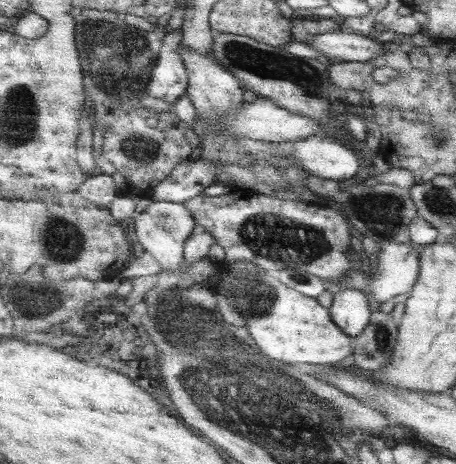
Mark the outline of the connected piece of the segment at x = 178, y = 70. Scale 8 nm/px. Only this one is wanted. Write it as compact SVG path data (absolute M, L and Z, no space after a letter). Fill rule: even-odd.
M181 28L165 34L153 75L147 86L147 95L170 104L178 102L189 87L189 74L186 63L179 53L183 39Z

